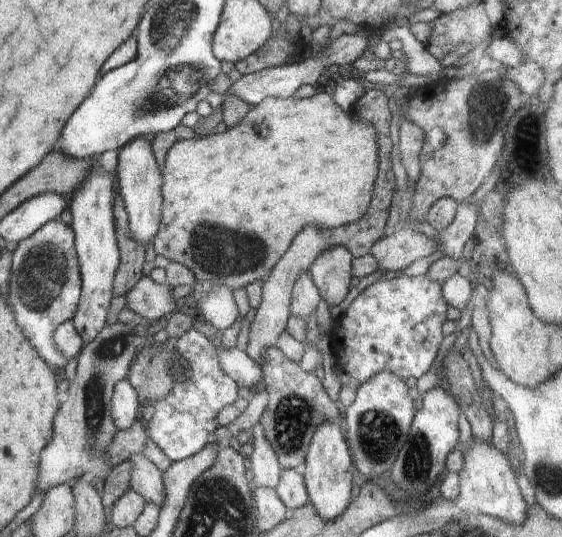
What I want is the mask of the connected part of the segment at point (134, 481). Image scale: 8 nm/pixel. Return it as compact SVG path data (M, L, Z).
M144 454L131 458L134 462L130 489L137 492L147 505L161 509L164 504L164 483L162 473L151 463Z

